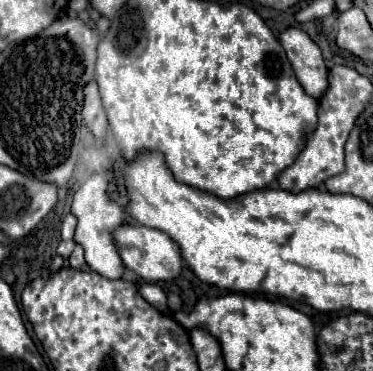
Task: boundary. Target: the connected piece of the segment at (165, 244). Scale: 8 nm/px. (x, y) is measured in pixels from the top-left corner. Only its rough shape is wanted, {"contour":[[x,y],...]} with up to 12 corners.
{"contour":[[122,225],[114,233],[124,265],[146,283],[182,273],[164,231]]}

